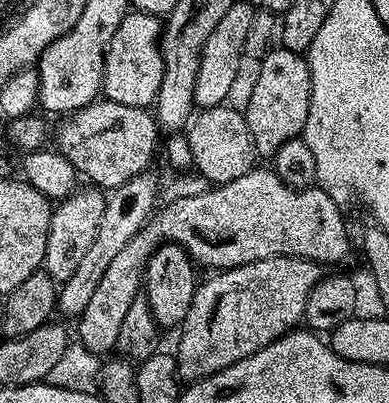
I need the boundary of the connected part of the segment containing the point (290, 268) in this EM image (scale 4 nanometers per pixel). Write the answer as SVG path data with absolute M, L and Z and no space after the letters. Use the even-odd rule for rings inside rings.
M265 258L252 264L234 266L231 270L220 270L209 275L211 278L199 281L198 291L192 296L192 308L188 308L188 316L180 327L182 335L178 338L178 377L187 383L197 382L199 378L207 378L248 356L252 352L260 352L268 344L272 344L289 330L295 329L305 319L308 296L312 288L324 276L319 263L308 258Z

